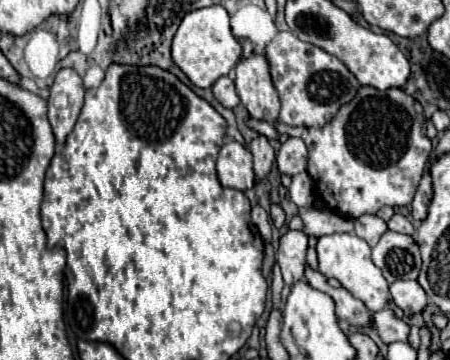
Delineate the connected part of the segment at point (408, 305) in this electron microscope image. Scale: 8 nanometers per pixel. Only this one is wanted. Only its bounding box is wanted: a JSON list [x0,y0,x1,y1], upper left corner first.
[389,281,427,315]

